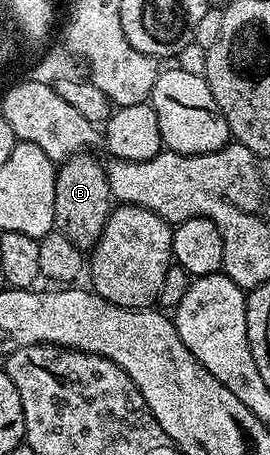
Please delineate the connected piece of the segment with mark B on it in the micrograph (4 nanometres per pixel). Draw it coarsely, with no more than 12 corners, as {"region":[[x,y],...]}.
{"region":[[106,164],[56,168],[54,226],[92,250],[112,211]]}

